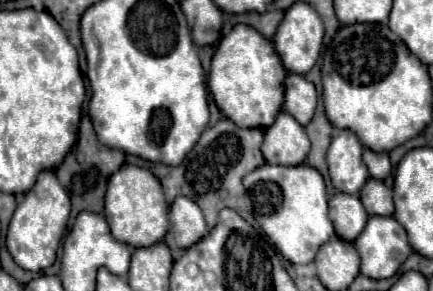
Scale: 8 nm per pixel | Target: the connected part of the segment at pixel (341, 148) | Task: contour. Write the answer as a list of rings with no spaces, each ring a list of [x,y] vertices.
[[[338,130],[328,148],[328,170],[334,188],[346,194],[358,194],[368,180],[368,168],[362,162],[362,144],[350,130]]]

